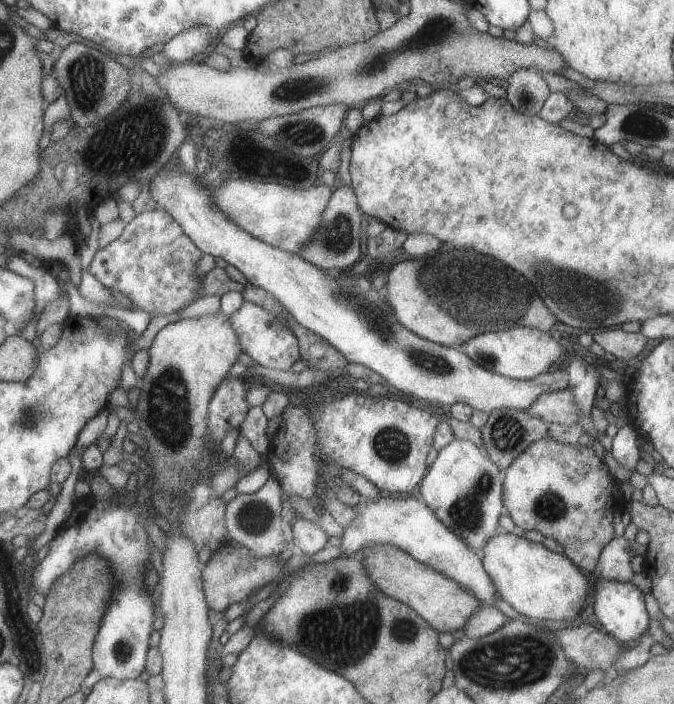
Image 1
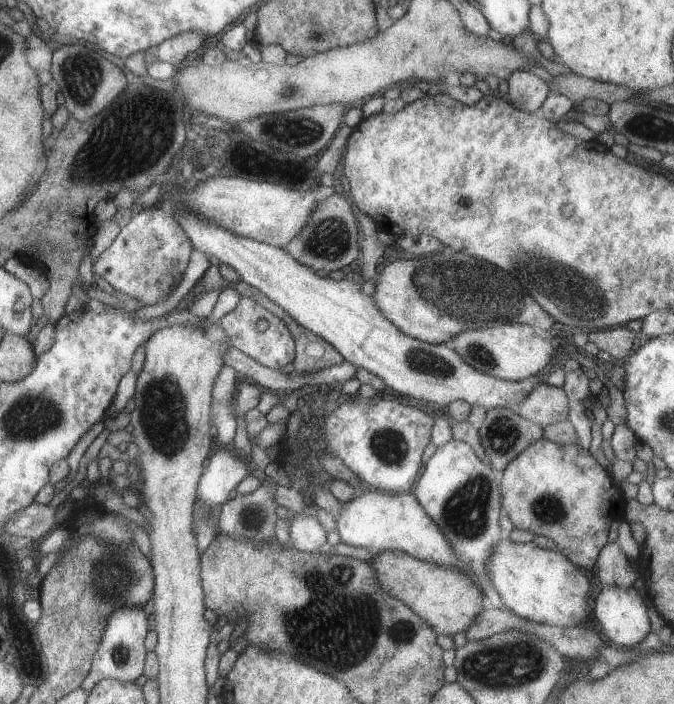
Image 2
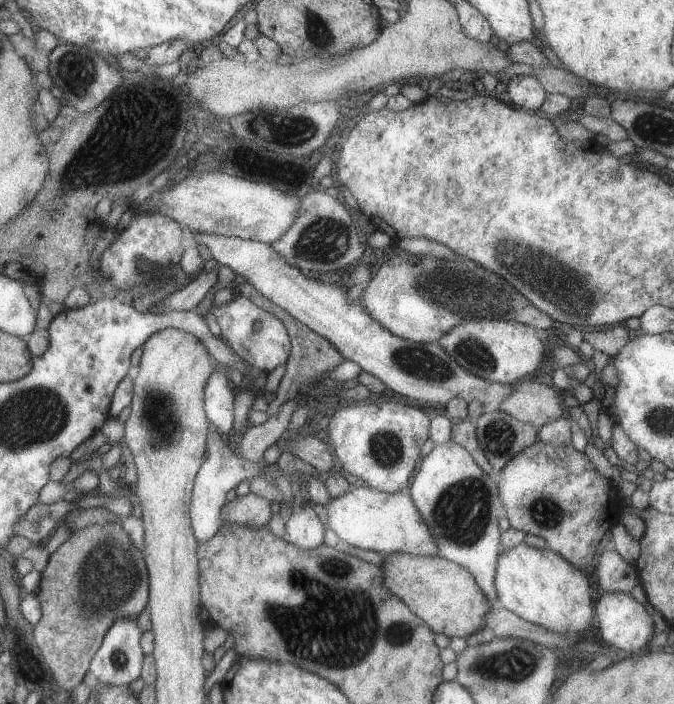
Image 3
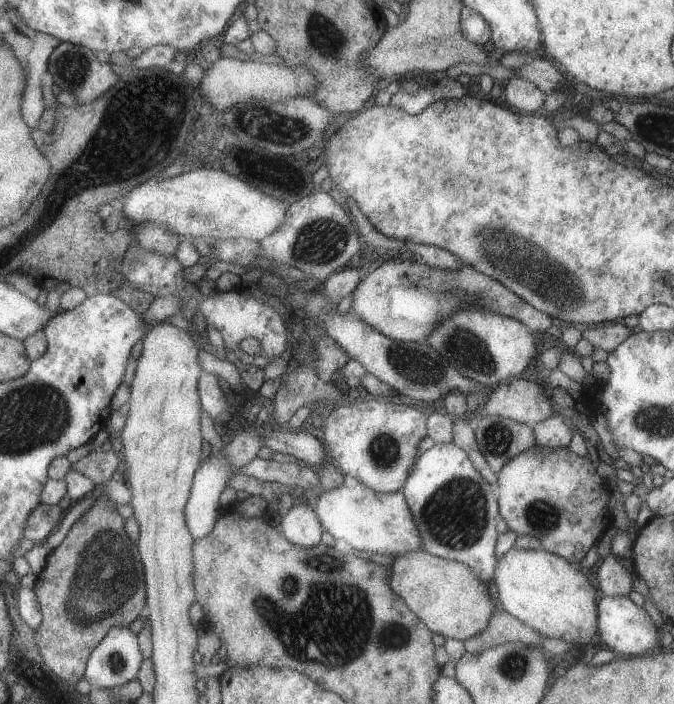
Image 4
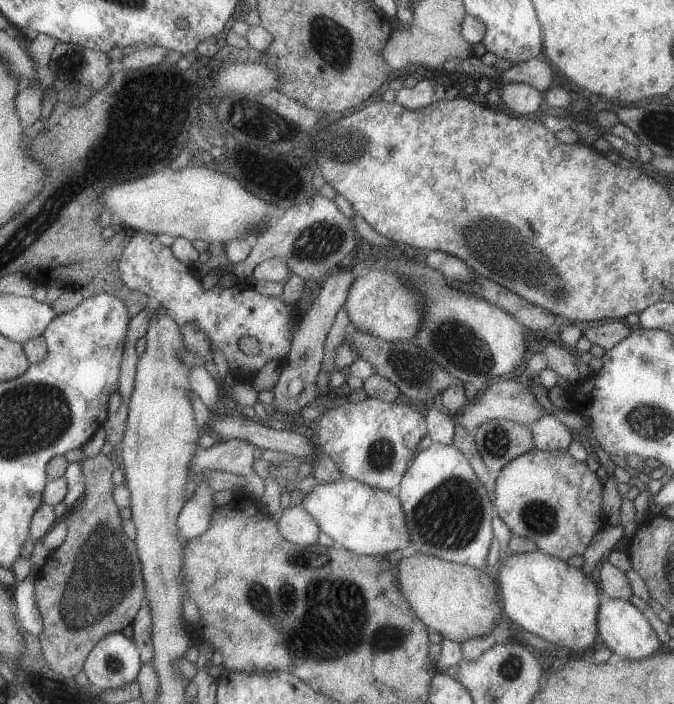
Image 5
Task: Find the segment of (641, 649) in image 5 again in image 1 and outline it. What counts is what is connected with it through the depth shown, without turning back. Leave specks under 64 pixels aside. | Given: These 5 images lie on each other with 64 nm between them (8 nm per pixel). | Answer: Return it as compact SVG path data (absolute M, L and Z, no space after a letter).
M597 579L593 588L594 615L598 625L605 632L613 635L621 644L630 646L638 642L647 633L647 612L643 603L644 594L631 584L631 581L616 581L611 579Z

